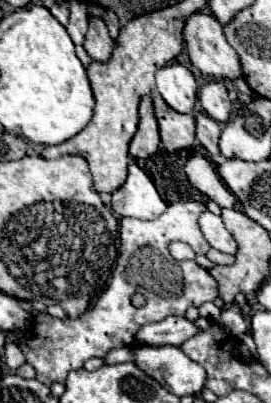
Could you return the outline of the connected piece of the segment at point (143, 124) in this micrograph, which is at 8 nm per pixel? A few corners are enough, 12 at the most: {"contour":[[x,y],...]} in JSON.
{"contour":[[152,96],[140,100],[140,124],[130,142],[132,158],[148,158],[160,146]]}

